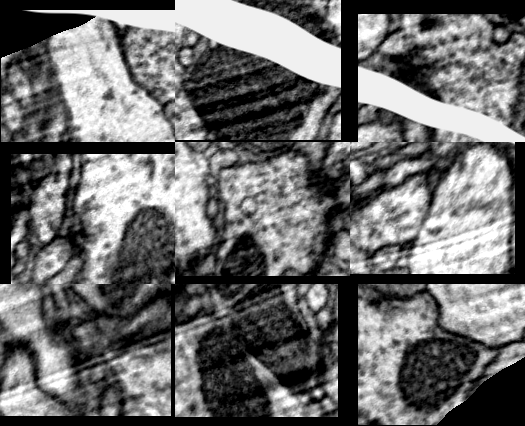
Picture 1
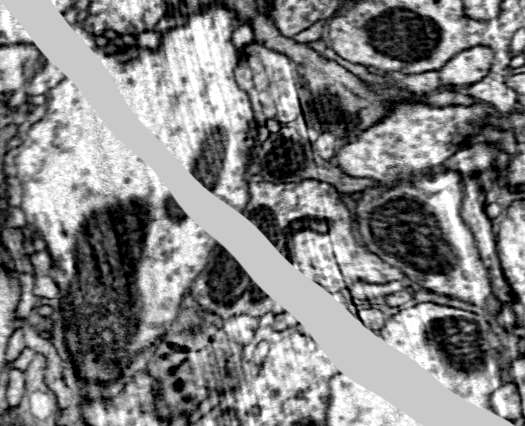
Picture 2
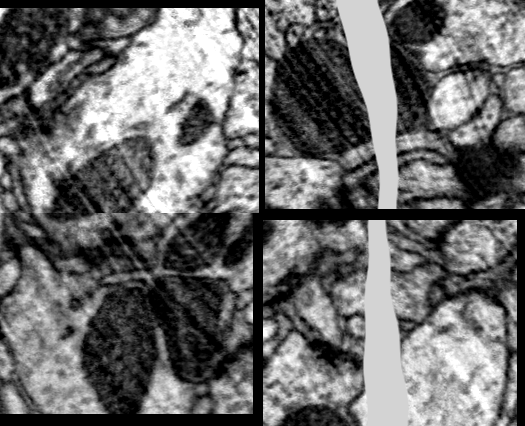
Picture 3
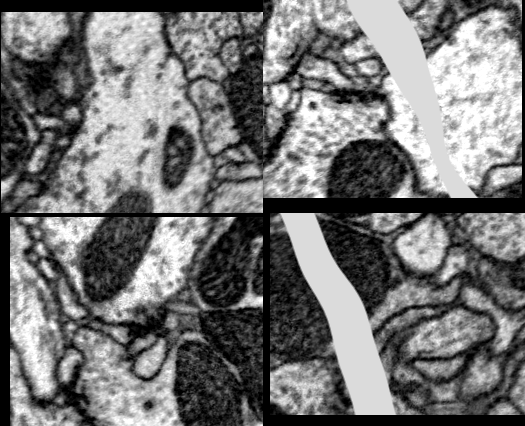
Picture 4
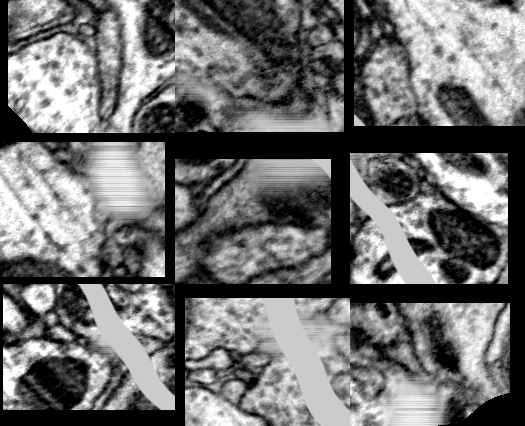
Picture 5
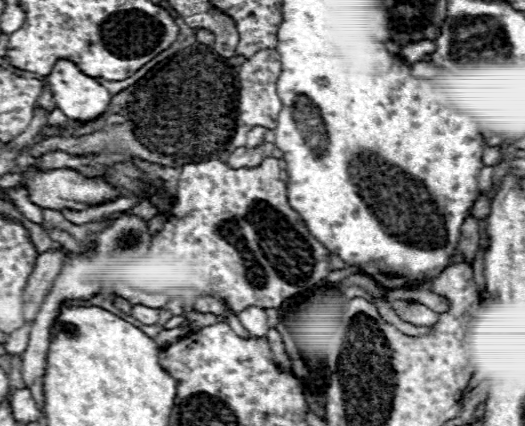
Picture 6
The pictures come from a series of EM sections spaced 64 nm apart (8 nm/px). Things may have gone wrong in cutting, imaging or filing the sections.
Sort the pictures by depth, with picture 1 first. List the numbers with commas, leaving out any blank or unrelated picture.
1, 3, 4, 6, 5, 2

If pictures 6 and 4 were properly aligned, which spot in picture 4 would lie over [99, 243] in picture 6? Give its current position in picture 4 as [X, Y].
[442, 396]

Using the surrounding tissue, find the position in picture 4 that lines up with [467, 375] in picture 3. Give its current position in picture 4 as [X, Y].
[491, 78]

